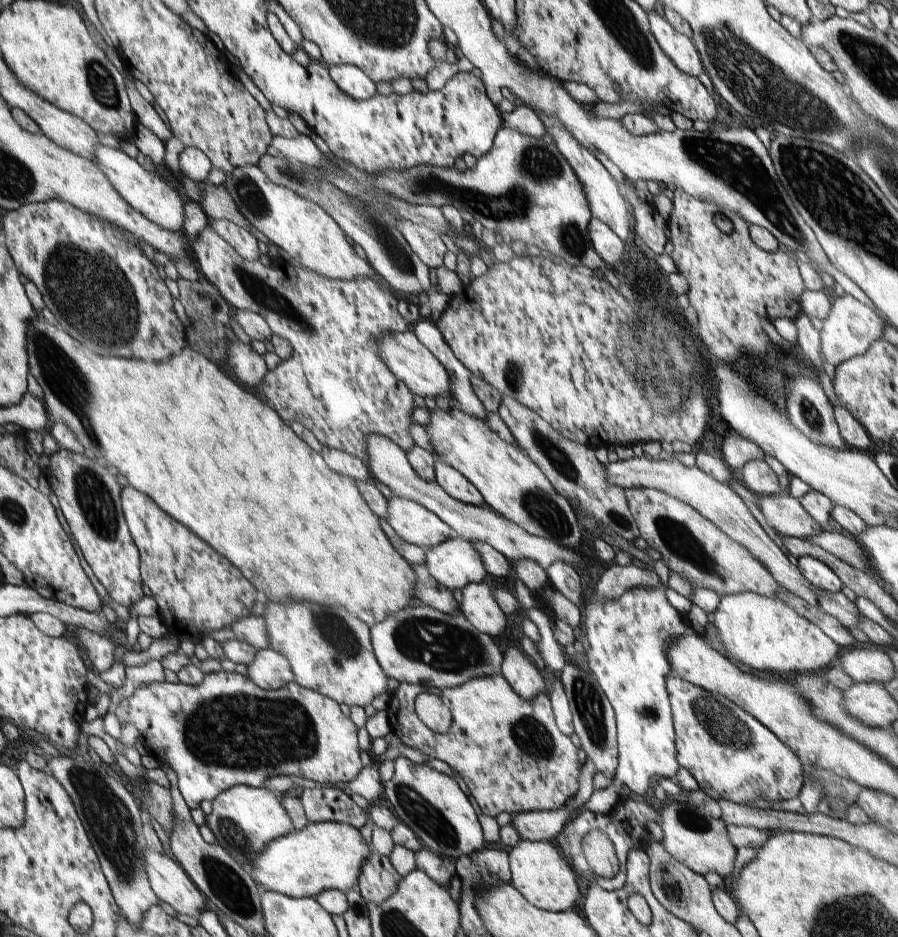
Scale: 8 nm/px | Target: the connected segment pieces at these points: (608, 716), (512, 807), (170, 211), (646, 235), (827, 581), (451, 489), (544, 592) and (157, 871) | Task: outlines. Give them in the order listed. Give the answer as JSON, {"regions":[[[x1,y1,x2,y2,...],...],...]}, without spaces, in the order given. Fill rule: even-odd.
{"regions":[[[565,662,563,670,559,672,559,682,561,682,561,688,565,690,565,698,569,702,571,714,573,714,573,732,579,740,581,750,587,754,587,760,593,762,595,770,613,782,615,770,617,770,617,756,619,756,613,706,609,704,607,696,599,688,593,674,589,674,589,670,579,668,577,664]],[[483,676,467,680,455,688,431,688,431,686,415,686,415,684,395,684,393,694,389,694,389,704,385,708,387,720,391,726,391,732,409,748,419,750,427,758,439,758,451,770,459,780,463,782,465,790,471,794,475,804,479,806,479,812,485,816,495,818,499,812,513,814,525,814,525,812,553,812,559,810,567,800,575,796,579,770,583,764,577,762,577,748,569,742,569,736,565,736,553,716,551,700,545,694,537,694,533,704,519,698,511,686,505,682,503,676],[419,694,435,694,441,698,441,702,451,712,451,726,445,734,429,730,415,712,415,698]],[[97,146,97,158,95,164,103,170,103,174,109,178,109,182,117,188,117,192,125,198,125,202,129,202,129,206,133,206,133,210,141,212,145,218,149,218,151,222,155,222,157,226,169,230,169,232,177,232,183,234,183,224,185,224,185,204,181,202,179,194,169,188,159,176,145,172,141,166,137,166,137,162,133,158,129,158,125,152,121,150,113,150,109,146]],[[625,180,625,184,619,184,619,190,631,204,631,214,635,218,635,236,639,236,641,242,655,254,663,254,665,246,667,246,667,240,661,232,665,220,659,218,659,214,653,210,653,206,641,202,633,194,633,184,629,184,627,180]],[[801,556,797,560,797,568,807,578,807,582,811,582,811,586,815,586,815,588,819,588,823,592,837,594,837,592,843,590,843,582,839,580,839,576,817,558]],[[435,458,435,482,459,502,465,502,469,506,485,506,479,490,459,470,441,462,439,458]],[[545,582,543,588,535,592,535,598,539,600,539,610,545,612,549,616,549,620,561,620,561,622,569,624,573,630,579,630,579,626,581,626,579,606,569,602,549,582]],[[149,848,143,852,143,862,149,884,159,900,173,906,179,914,193,918,201,914,205,898,173,858]]]}

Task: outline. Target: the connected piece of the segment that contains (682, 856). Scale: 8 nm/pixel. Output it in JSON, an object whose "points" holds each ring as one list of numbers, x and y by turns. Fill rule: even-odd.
{"points":[[667,798,663,802,663,808,657,810,659,820,655,820,661,826,661,846,663,850,675,858,677,862,681,862,685,868,693,870,695,874,705,874,705,872,715,872,719,874,721,880,727,880,729,876,733,876,735,866,733,866,733,858,735,858,735,846,729,842,727,838,727,830,723,820,715,820,709,818,701,812,701,808,691,806,687,802,681,802,679,798]]}

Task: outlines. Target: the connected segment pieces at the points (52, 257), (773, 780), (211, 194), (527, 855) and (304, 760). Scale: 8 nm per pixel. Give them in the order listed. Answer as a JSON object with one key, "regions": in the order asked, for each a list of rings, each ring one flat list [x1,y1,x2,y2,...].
{"regions":[[[45,200,23,204,19,210,5,212,1,218,3,244,9,248,15,266,43,294,43,304,55,316,61,330,73,334,83,346,99,354,137,356,147,362,161,362,185,348,181,322,173,314,171,296,157,276,155,266,131,244,125,246,119,238,119,228,105,220,87,214,63,200]],[[679,676,667,678,667,692,671,702,671,718,675,730,675,758,679,766,683,766,701,786,713,788,721,800,729,800,735,804,767,798,767,800,791,800,801,792,803,786,803,762,785,746,771,730,767,730,761,722,757,722,751,714,747,714,741,706,733,704,729,698,721,694,711,694,703,688,693,686]],[[205,182,201,184,201,188,203,188,203,198,199,206,203,208,207,220,231,220,241,228,249,228,249,222,241,216,241,212,225,192,225,188,207,186]],[[519,840,509,852,509,884,533,906,547,912,567,912,573,908,577,892,577,874,571,870,567,860,561,858,559,850,551,842,527,842]],[[213,672,213,674,207,674,199,686,185,686,181,682,177,684,169,684,169,682,151,682,149,686,147,684,141,684,129,698,123,698,117,708,115,708,115,718,119,722,119,726,123,724,133,724,139,732,139,740,143,740,145,744,145,750,147,750,147,756,155,758,159,766,169,766,175,776,177,776,177,790,181,792,185,804,193,810,193,808,199,808,199,802,201,800,209,800,213,802,213,798,217,798,221,792,233,788,233,786,251,786,251,788,263,788,263,782,273,778,273,776,297,776,297,778,309,778,309,780,315,780,315,782,329,782,329,784,335,784,335,782,351,782,361,768,365,768,365,758,361,758,361,730,357,728,357,722,353,722,353,718,349,718,349,712,347,712,347,706,335,702,333,698,327,698,323,696,321,692,315,692,315,690,307,690,295,682,289,682,285,686,281,686,279,690,263,690,259,688,257,684,251,682,251,678,247,676,241,676,241,674,235,674,235,672]]]}

